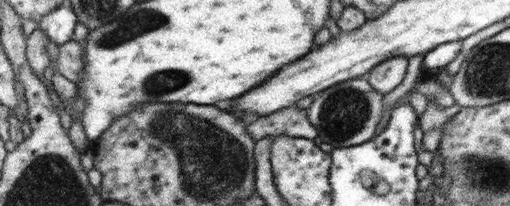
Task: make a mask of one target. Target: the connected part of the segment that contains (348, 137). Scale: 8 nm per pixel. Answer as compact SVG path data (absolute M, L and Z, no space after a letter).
M350 79L336 83L319 92L307 110L309 123L318 129L326 143L332 147L350 147L371 140L383 115L383 94L374 90L364 79Z

